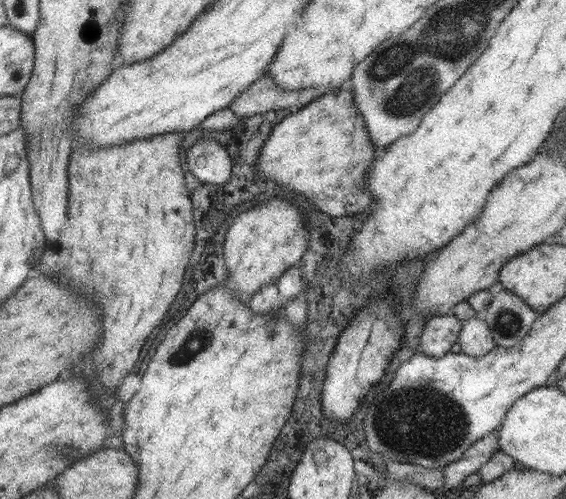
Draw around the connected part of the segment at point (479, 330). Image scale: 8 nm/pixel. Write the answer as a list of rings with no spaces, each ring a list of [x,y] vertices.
[[[481,315],[462,322],[457,343],[462,353],[472,357],[484,356],[497,345]]]

